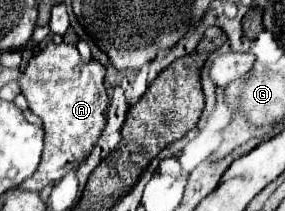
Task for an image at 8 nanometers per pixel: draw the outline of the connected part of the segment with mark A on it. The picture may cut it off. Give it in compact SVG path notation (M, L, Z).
M50 41L46 45L46 49L42 49L36 57L30 59L26 71L20 77L20 87L22 87L22 93L28 101L28 105L30 105L30 111L36 113L44 121L46 137L44 137L42 161L38 165L36 173L32 177L28 177L20 187L30 189L30 191L42 191L48 183L62 179L66 171L70 171L74 165L80 165L88 157L88 153L96 145L96 141L98 141L98 137L100 137L100 133L106 125L104 111L106 111L106 105L108 105L108 95L106 95L106 89L104 89L104 83L102 83L104 73L106 73L106 69L94 59L90 63L82 63L78 49L74 45L68 45L68 43L54 45Z

